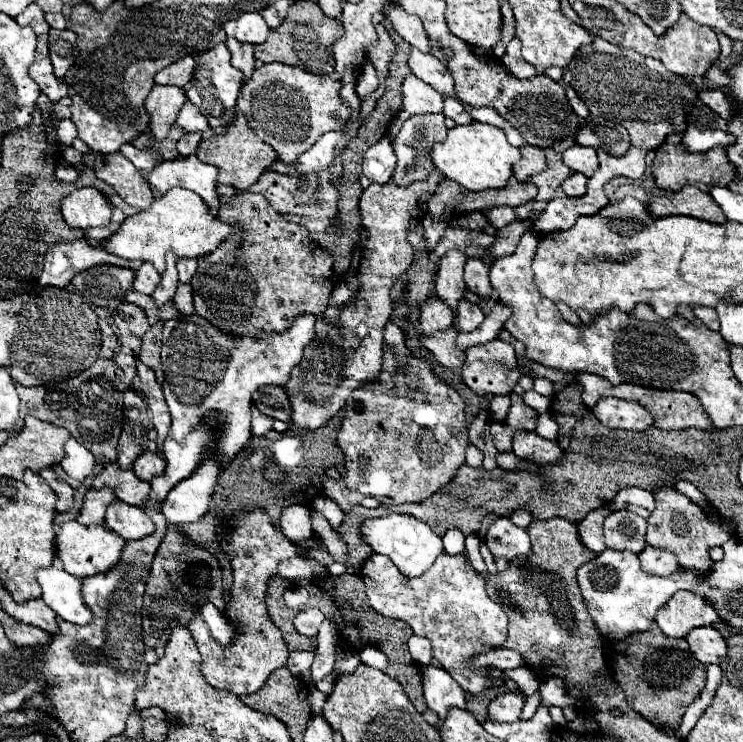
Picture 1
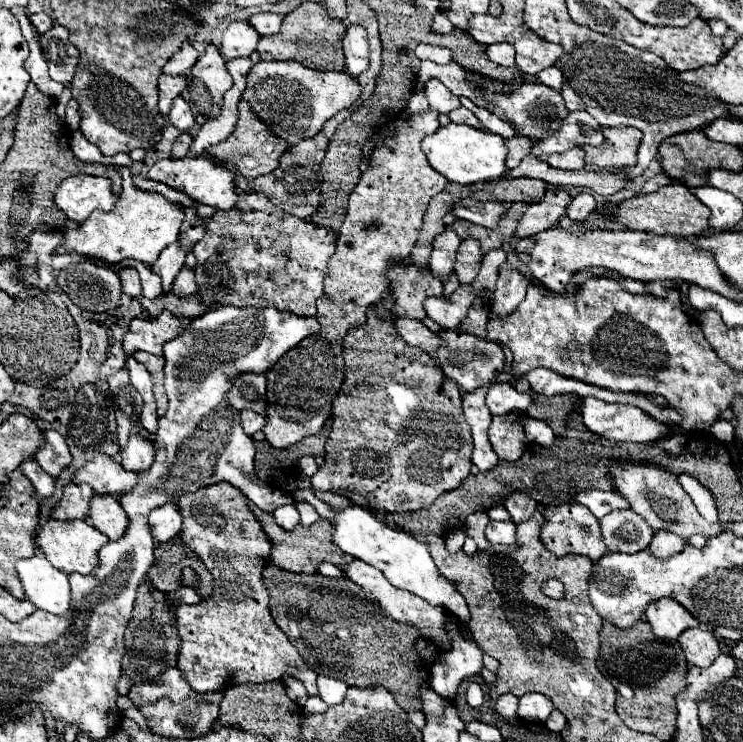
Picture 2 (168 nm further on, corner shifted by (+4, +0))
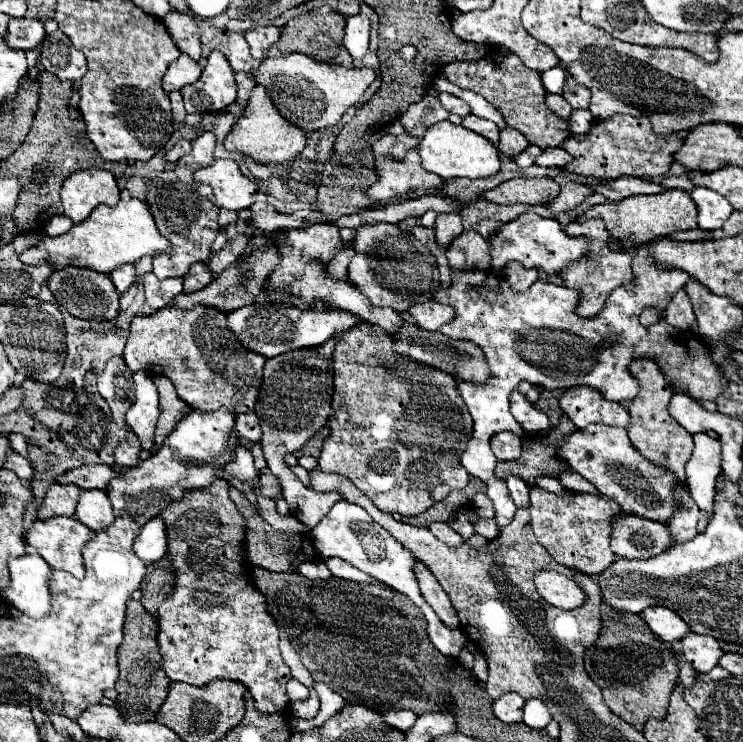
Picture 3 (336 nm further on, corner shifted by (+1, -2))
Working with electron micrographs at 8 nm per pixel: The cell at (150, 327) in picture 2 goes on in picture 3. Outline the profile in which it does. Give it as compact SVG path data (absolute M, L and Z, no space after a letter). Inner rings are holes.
M196 305L194 309L164 307L152 315L134 317L124 349L130 371L144 371L150 377L168 377L180 399L198 411L216 411L226 405L232 413L248 413L256 405L260 391L260 371L266 357L246 349L228 331L226 313L216 307Z

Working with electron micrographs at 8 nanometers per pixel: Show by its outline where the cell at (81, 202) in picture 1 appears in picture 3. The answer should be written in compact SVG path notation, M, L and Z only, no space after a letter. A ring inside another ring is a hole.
M84 169L72 173L62 185L64 215L74 223L84 221L98 205L116 205L120 189L112 171Z

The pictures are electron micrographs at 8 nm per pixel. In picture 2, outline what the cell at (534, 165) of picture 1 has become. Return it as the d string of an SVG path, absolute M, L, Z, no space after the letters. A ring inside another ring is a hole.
M517 135L513 139L507 139L505 143L509 147L509 155L507 155L507 163L505 163L509 169L517 167L523 161L523 157L531 155L531 149L535 145L529 137L517 137Z

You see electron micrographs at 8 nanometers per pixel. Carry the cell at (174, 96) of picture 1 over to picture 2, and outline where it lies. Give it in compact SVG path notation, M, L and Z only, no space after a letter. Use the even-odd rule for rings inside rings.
M165 75L159 77L159 111L163 117L169 115L173 99L181 95L185 85L187 85L185 77L165 77Z

